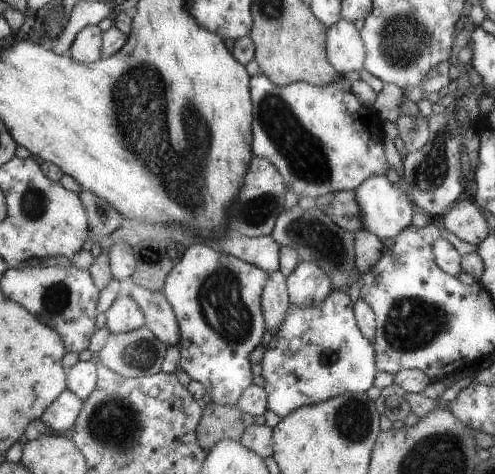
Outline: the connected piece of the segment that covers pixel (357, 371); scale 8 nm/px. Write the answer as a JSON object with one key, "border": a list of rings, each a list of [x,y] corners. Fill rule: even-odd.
{"border":[[[332,291],[324,302],[310,307],[296,306],[291,303],[288,315],[279,332],[272,337],[260,363],[270,410],[274,410],[285,418],[301,407],[325,402],[346,392],[367,392],[374,387],[379,372],[377,352],[373,346],[374,343],[362,333],[355,314],[355,301],[350,293]],[[296,337],[301,340],[302,346],[292,351],[290,343]]]}

